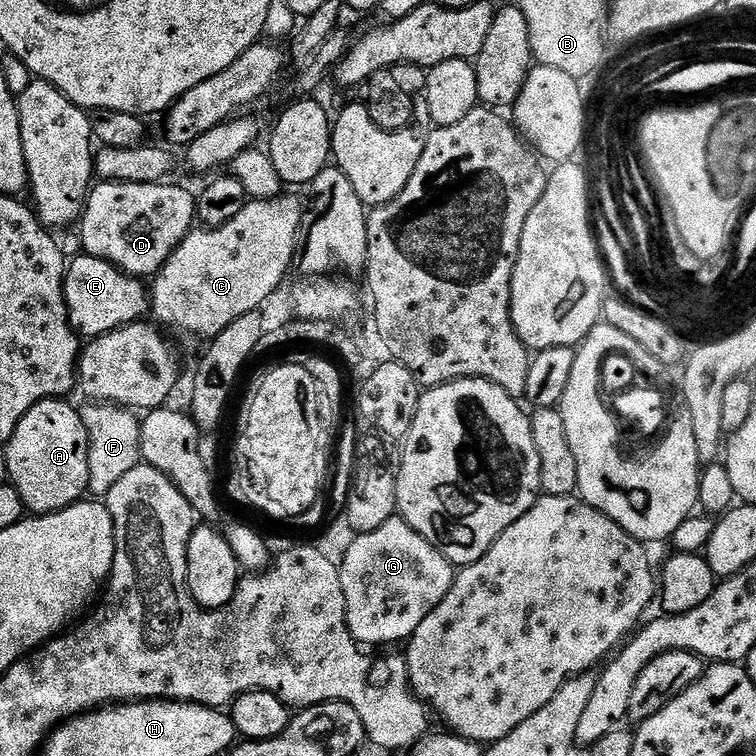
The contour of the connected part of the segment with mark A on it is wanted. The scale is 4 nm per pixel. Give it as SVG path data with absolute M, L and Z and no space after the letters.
M64 398L55 400L43 400L38 402L18 422L14 434L6 442L8 461L10 462L10 474L8 479L13 488L22 494L22 502L29 513L45 516L47 512L57 512L71 504L79 504L85 499L90 482L90 438L84 425L84 417L81 409L75 408Z

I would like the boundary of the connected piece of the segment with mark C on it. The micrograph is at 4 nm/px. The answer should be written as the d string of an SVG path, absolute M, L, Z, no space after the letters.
M281 194L274 200L249 199L242 210L225 225L217 228L200 226L189 232L151 281L150 312L153 317L156 315L155 323L161 329L169 333L177 332L188 340L210 342L222 334L230 322L242 318L242 314L263 309L263 304L279 290L288 271L294 268L305 211L305 201L303 204L298 197L287 194Z

